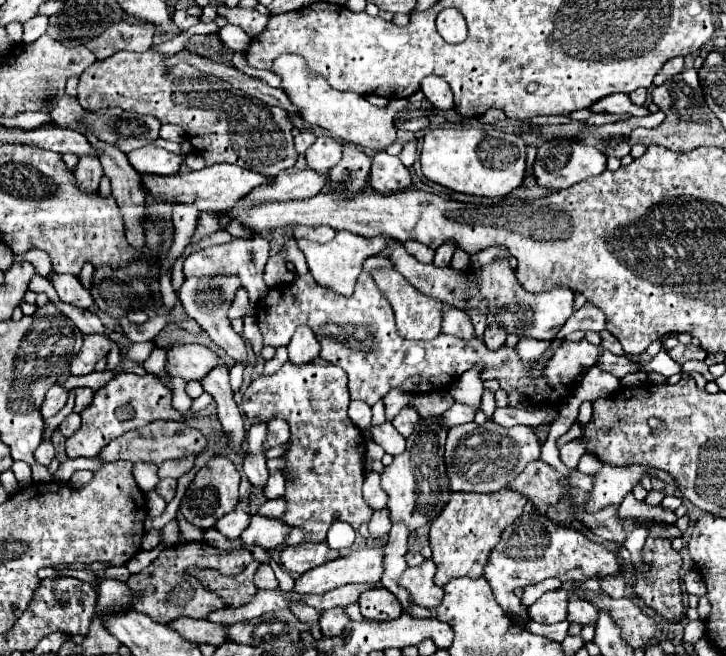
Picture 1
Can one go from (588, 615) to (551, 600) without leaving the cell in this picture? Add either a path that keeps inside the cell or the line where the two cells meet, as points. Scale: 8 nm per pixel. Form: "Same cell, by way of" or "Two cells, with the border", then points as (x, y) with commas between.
Two cells, with the border (568, 619), (568, 591), (580, 591)

